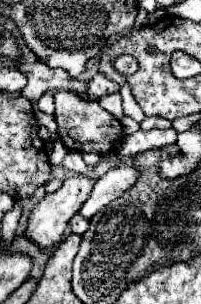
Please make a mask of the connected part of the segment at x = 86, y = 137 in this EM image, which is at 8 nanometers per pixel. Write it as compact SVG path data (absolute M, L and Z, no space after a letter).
M58 91L54 95L54 103L56 103L56 121L60 127L58 133L60 133L62 143L70 151L106 155L110 151L116 151L116 147L120 147L120 143L124 141L124 131L122 131L120 121L114 119L112 113L102 109L100 103L88 103L70 91Z

